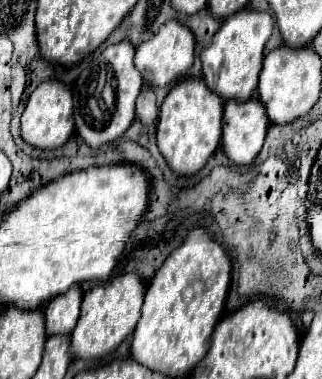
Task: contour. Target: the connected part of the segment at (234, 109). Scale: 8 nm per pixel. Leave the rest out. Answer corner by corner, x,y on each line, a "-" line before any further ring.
230,99
224,105
222,149
236,165
250,165
262,149
270,119
258,99
244,103

